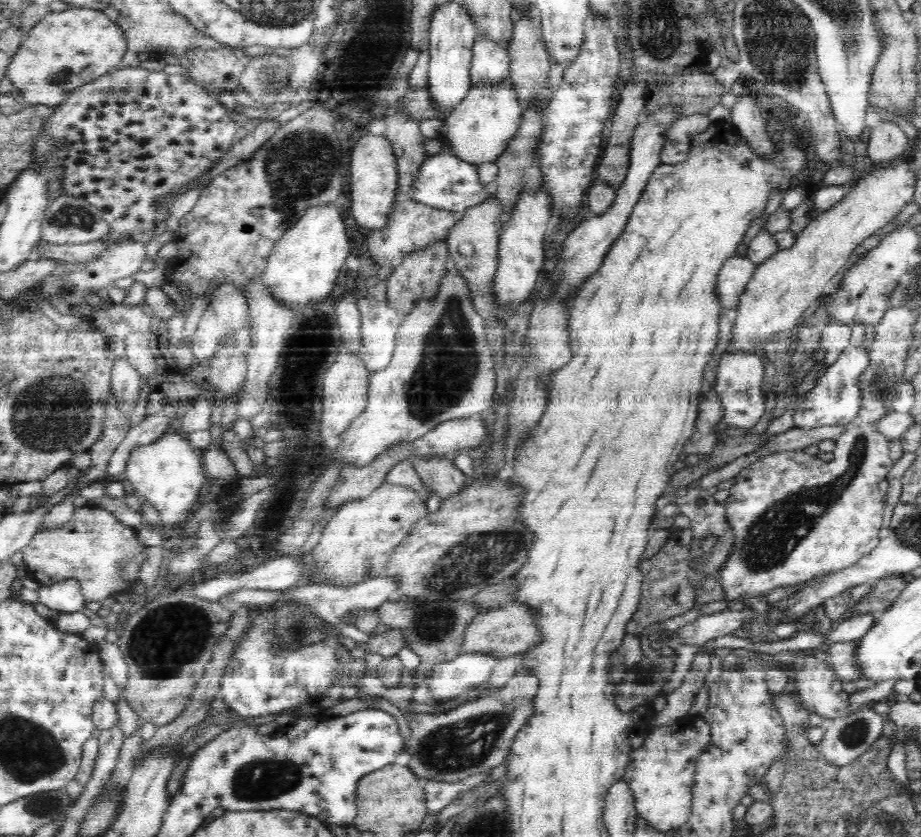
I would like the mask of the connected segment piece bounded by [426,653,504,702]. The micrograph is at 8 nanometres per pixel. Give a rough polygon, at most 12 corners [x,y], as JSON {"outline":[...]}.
{"outline":[[460,654],[426,678],[437,702],[486,684],[504,659]]}

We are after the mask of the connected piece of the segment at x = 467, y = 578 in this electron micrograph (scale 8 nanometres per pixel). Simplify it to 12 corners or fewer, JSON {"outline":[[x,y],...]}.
{"outline":[[469,480],[386,558],[396,593],[468,599],[527,561],[518,490]]}

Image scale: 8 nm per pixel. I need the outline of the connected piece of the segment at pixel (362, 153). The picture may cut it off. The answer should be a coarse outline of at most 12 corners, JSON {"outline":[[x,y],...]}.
{"outline":[[368,133],[352,150],[350,216],[384,228],[400,188],[397,156]]}

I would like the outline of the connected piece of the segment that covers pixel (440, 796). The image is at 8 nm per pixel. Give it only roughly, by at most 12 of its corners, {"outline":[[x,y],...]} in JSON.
{"outline":[[488,772],[452,784],[424,780],[427,814],[437,814],[459,793],[482,786]]}

